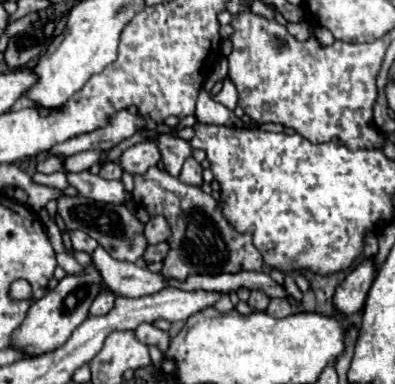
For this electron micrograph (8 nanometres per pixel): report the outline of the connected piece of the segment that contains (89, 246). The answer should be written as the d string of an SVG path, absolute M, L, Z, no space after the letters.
M72 231L70 237L72 237L72 247L74 247L74 251L92 253L92 251L98 247L98 243L96 243L92 237L88 237L84 231Z

